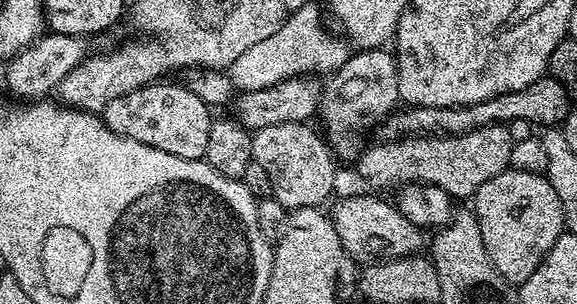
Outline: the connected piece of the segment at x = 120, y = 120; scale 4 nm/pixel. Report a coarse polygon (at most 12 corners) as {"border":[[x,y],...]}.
{"border":[[149,83],[105,106],[131,141],[204,159],[214,121],[187,85]]}

